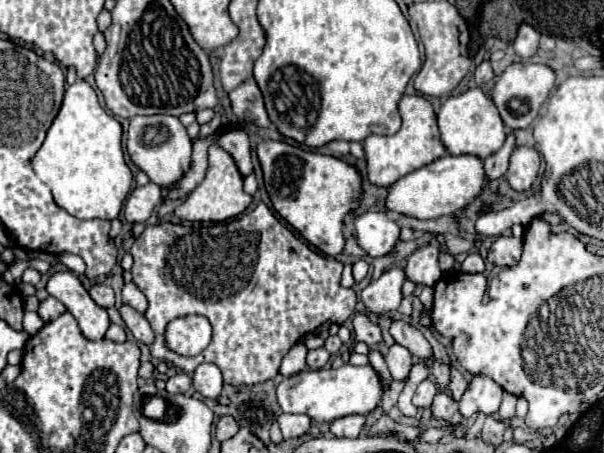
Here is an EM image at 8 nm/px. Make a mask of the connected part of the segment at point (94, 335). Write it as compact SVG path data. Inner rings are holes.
M57 272L47 282L47 292L57 298L77 320L87 340L101 340L111 324L107 310L99 308L71 272Z

